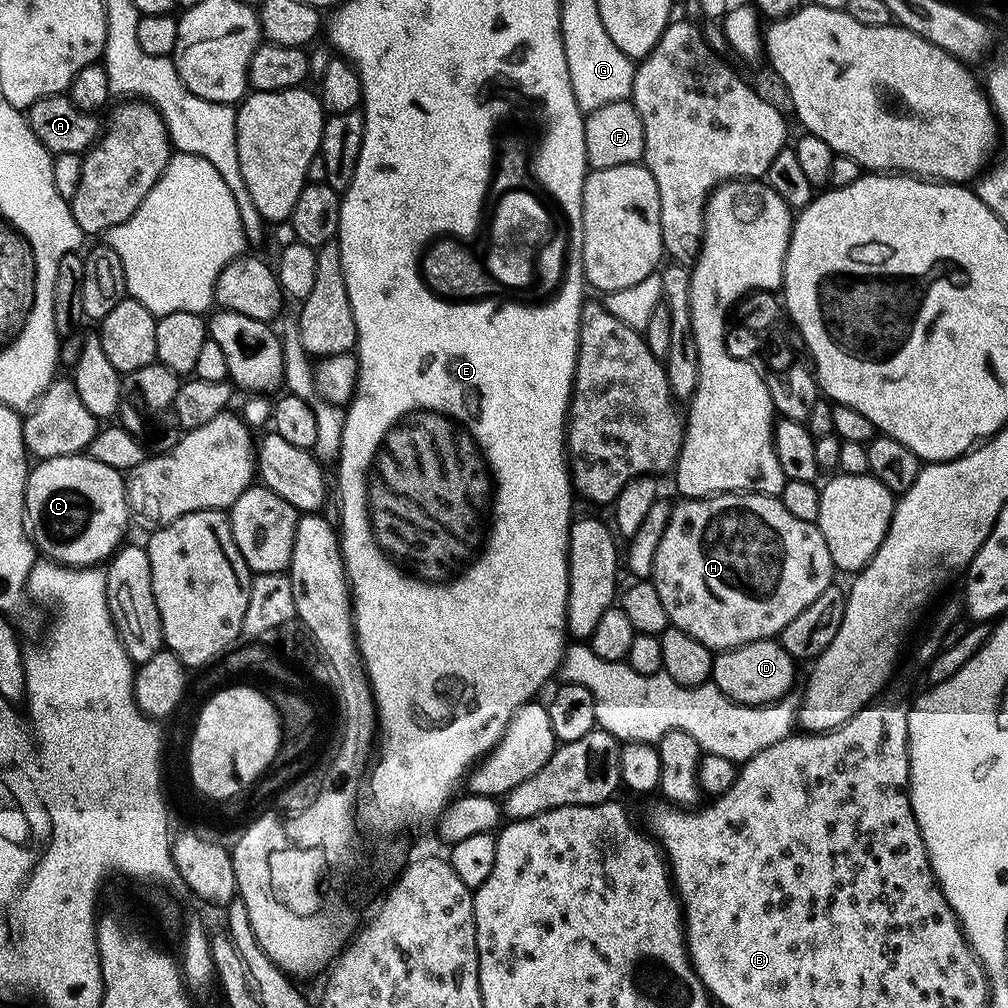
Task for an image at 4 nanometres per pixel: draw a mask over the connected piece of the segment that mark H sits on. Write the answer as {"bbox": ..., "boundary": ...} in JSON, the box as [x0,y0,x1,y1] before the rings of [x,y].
{"bbox":[650,492,833,650],"boundary":[[[717,492],[714,496],[694,496],[681,499],[679,502],[681,504],[676,502],[671,505],[669,524],[665,528],[665,533],[662,534],[661,541],[658,542],[650,579],[656,585],[659,596],[662,597],[662,606],[666,606],[669,625],[690,634],[690,638],[698,638],[698,642],[702,642],[707,648],[713,650],[741,648],[744,644],[755,640],[779,637],[786,622],[802,614],[802,610],[806,610],[806,606],[810,606],[810,602],[814,602],[814,598],[818,598],[822,590],[826,590],[833,584],[832,559],[830,550],[826,550],[826,538],[822,538],[820,525],[802,522],[802,518],[794,518],[794,514],[786,510],[786,506],[779,498],[757,492]]]}

